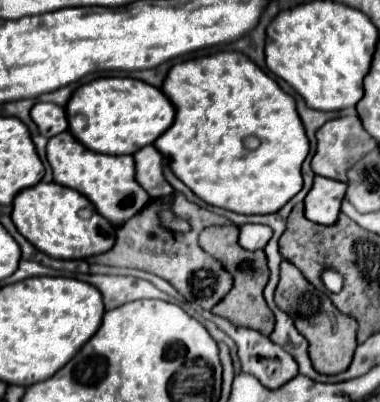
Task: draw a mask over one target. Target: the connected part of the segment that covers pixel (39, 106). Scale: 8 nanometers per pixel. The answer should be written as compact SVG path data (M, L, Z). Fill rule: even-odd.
M37 102L31 108L31 118L37 124L39 132L47 138L57 136L57 132L65 132L69 128L67 124L67 114L65 108L57 106L57 104L45 104L45 102Z

